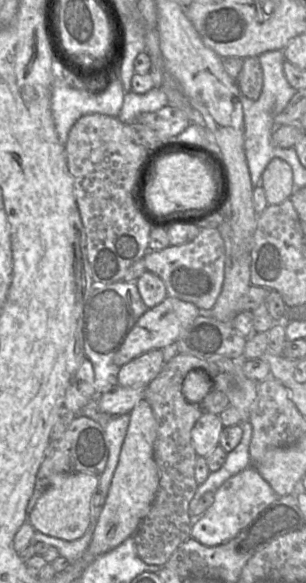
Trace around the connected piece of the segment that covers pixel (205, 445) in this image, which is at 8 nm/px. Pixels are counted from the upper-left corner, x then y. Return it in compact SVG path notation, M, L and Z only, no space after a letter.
M204 412L191 432L192 446L198 456L206 457L219 445L224 426L219 415Z

